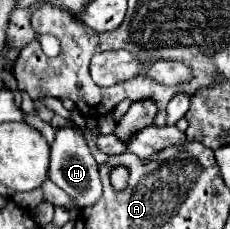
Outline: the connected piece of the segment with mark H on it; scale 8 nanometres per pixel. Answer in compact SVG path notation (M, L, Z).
M75 128L57 130L55 142L51 144L49 178L73 200L77 212L97 204L97 200L101 198L103 188L101 188L101 180L99 180L99 172L97 172L97 162L95 162L95 158L89 152L83 134L77 132Z

